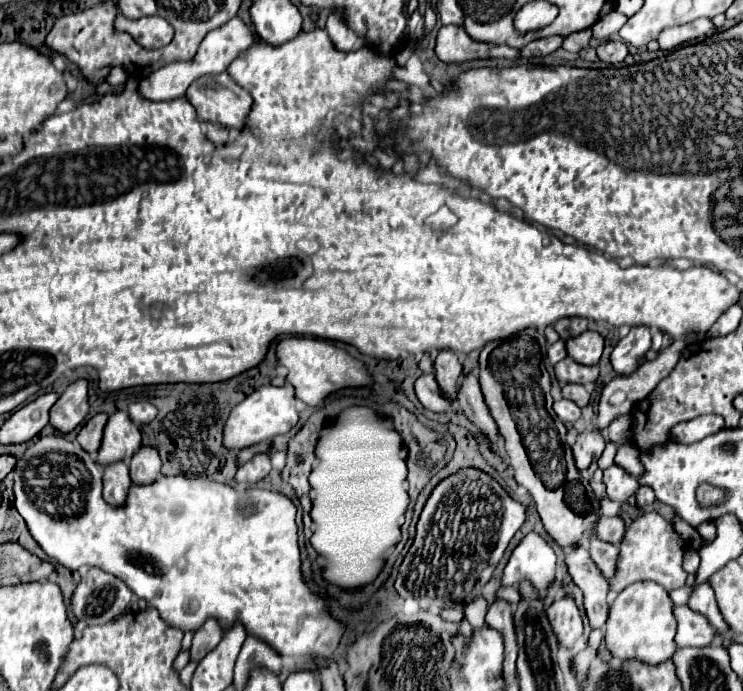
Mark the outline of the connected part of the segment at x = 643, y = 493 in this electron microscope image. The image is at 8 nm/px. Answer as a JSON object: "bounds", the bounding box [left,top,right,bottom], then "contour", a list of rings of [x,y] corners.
{"bounds":[635,486,655,508],"contour":[[[641,486],[635,498],[637,498],[637,506],[639,506],[639,508],[645,508],[645,506],[653,504],[653,500],[655,500],[655,492],[653,492],[653,488]]]}

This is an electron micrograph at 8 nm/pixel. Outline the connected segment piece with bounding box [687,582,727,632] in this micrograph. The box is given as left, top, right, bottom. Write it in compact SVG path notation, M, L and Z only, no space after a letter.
M703 582L693 590L687 606L691 606L695 612L701 612L715 626L715 630L719 630L719 632L727 630L727 624L725 624L719 608L715 604L715 596L713 596L713 590L711 590L709 582Z

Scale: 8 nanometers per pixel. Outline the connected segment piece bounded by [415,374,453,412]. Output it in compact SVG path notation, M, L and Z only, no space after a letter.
M421 374L415 382L415 394L419 398L419 402L431 410L431 412L445 412L449 410L453 404L447 402L441 392L439 392L439 386L435 382L435 376L433 374Z

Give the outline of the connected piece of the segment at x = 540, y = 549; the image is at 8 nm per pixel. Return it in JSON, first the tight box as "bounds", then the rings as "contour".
{"bounds":[501,532,555,590],"contour":[[[535,532],[527,534],[513,550],[503,570],[501,586],[519,586],[523,580],[529,580],[537,590],[547,590],[555,580],[555,552]]]}

